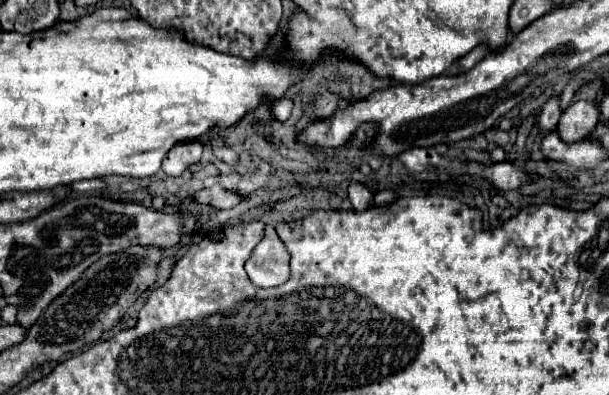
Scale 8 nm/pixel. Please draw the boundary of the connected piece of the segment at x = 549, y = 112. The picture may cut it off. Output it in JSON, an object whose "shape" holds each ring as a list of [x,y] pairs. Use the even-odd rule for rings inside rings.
{"shape":[[[551,99],[551,101],[543,107],[541,117],[537,119],[537,127],[539,127],[539,131],[551,131],[551,129],[555,129],[557,123],[559,123],[559,117],[561,117],[559,101],[557,101],[557,99]]]}

